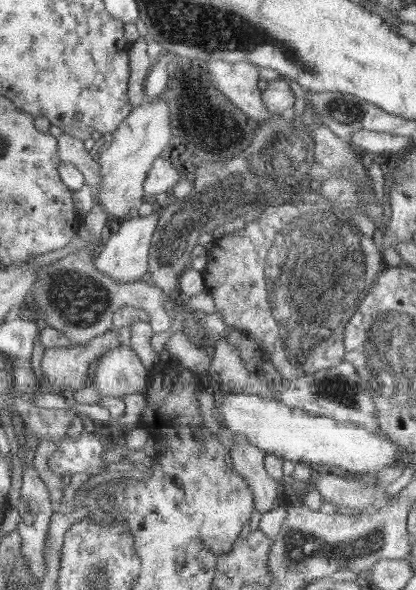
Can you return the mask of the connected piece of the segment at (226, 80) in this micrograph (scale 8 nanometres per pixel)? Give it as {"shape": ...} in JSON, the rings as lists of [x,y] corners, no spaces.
{"shape":[[[215,60],[206,62],[206,69],[211,75],[211,81],[219,87],[219,91],[223,91],[225,96],[229,96],[233,103],[239,106],[239,109],[260,124],[262,121],[267,121],[273,118],[273,113],[270,113],[263,101],[263,93],[266,89],[261,89],[261,85],[257,81],[261,81],[261,67],[253,64],[253,61],[224,61]]]}

